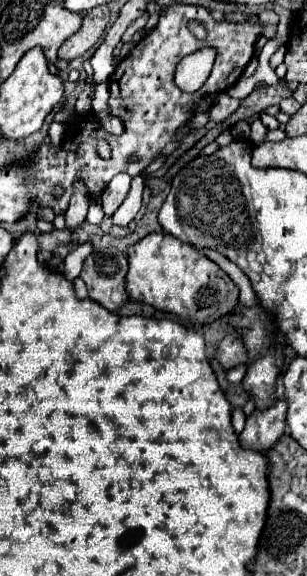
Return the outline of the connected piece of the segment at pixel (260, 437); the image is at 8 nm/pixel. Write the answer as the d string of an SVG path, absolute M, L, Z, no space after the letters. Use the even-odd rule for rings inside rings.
M277 399L267 409L255 409L245 423L245 429L241 431L241 445L253 451L269 451L279 435L285 431L285 413L287 413L287 401Z

